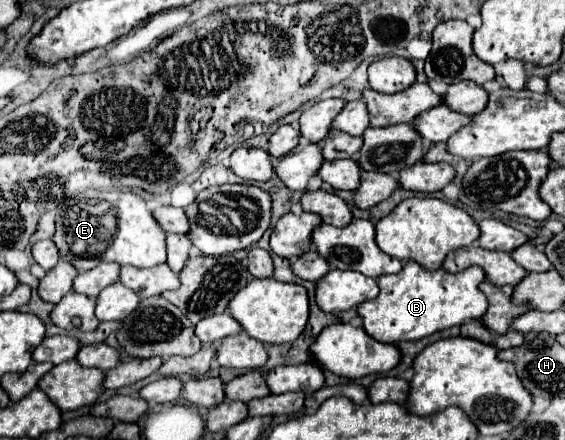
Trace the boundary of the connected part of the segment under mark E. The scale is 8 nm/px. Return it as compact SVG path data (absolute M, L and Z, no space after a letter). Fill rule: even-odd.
M100 192L98 198L108 200L108 208L98 210L96 204L88 204L82 200L74 200L58 208L56 214L56 234L54 242L62 254L62 258L76 264L80 270L94 268L100 262L118 262L132 264L136 268L150 268L154 264L166 262L166 232L154 220L154 214L146 208L146 200L136 194L136 204L130 192ZM114 208L118 216L114 216ZM118 218L118 222L116 222ZM112 222L112 226L110 226Z

